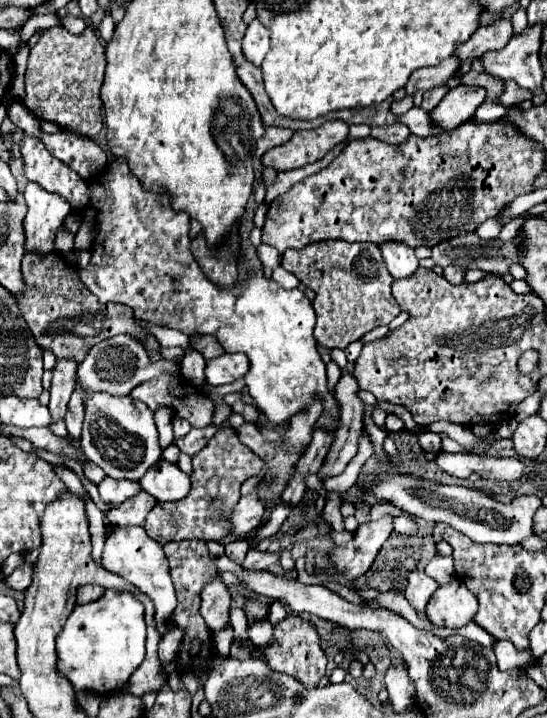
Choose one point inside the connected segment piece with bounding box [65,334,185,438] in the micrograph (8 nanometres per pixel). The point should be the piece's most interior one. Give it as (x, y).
(116, 366)

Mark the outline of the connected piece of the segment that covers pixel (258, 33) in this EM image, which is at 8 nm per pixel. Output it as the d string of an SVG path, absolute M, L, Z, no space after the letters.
M253 20L243 36L243 54L251 64L261 66L267 52L269 52L269 30L259 20Z

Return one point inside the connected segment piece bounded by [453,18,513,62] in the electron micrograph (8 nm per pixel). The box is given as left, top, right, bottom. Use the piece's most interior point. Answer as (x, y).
(493, 37)

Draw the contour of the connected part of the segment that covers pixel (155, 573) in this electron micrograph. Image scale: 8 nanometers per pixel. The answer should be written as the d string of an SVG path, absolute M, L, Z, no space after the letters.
M143 526L109 528L107 538L105 538L105 548L103 548L101 564L109 572L121 574L127 582L137 586L141 592L145 592L153 600L157 630L161 634L165 634L171 628L169 626L169 618L171 618L171 612L177 606L177 600L175 600L175 590L173 590L173 584L171 584L171 576L169 576L167 558L163 554L163 546L157 544L157 540L151 540Z

